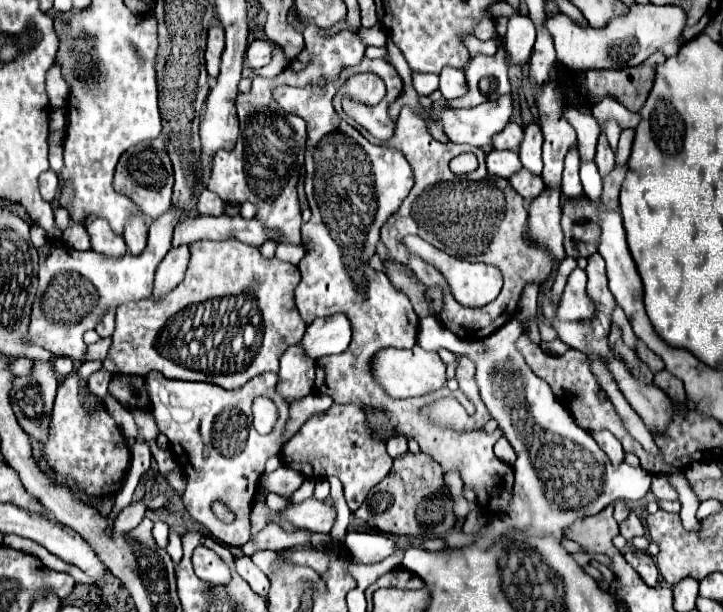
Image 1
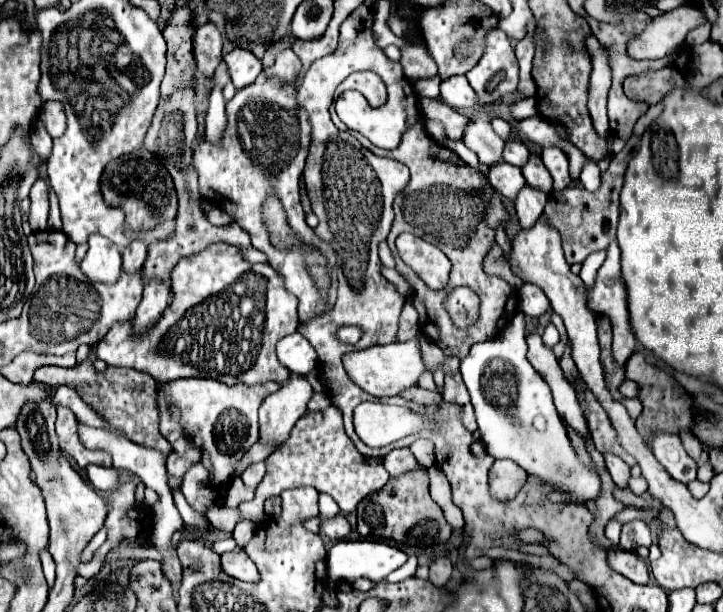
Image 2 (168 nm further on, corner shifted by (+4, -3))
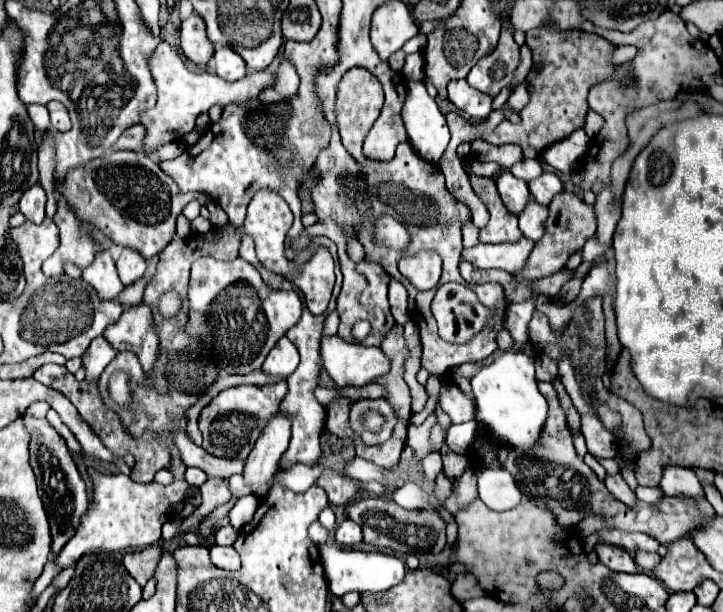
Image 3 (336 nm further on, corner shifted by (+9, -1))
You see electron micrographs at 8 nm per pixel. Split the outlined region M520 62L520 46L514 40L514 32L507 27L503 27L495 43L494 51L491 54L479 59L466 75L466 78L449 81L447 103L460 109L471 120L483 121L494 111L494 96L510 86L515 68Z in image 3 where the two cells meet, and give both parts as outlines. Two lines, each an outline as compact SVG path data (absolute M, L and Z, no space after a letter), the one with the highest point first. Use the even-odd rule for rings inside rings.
M503 27L494 51L479 59L466 75L467 84L481 93L499 95L510 86L519 62L520 46L514 40L514 32Z
M466 78L449 81L447 103L460 109L471 120L483 121L494 111L494 96L476 91Z

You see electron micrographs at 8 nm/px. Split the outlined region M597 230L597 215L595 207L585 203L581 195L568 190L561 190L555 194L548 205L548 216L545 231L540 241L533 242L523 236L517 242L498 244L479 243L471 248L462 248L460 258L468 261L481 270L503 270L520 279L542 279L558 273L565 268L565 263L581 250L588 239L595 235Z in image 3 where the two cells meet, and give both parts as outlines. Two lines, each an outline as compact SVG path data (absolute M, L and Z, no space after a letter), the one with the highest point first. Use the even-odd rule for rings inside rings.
M561 190L555 194L551 204L548 205L548 216L545 223L545 231L540 241L535 242L524 271L515 274L515 280L542 279L558 273L565 268L565 263L573 255L581 250L588 239L595 235L597 230L597 215L595 207L585 203L581 195L568 190Z
M523 236L517 242L498 244L479 243L471 248L462 248L460 258L481 270L503 270L515 276L524 271L535 242Z

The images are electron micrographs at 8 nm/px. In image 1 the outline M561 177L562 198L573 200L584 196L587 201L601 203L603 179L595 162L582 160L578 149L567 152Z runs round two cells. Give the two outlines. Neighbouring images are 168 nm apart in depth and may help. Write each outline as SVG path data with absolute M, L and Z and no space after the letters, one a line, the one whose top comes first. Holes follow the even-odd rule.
M571 149L565 156L561 176L561 195L564 199L573 200L584 196L581 175L579 173L581 161L578 149Z
M582 160L579 166L583 195L587 201L600 204L603 190L603 179L594 161Z

